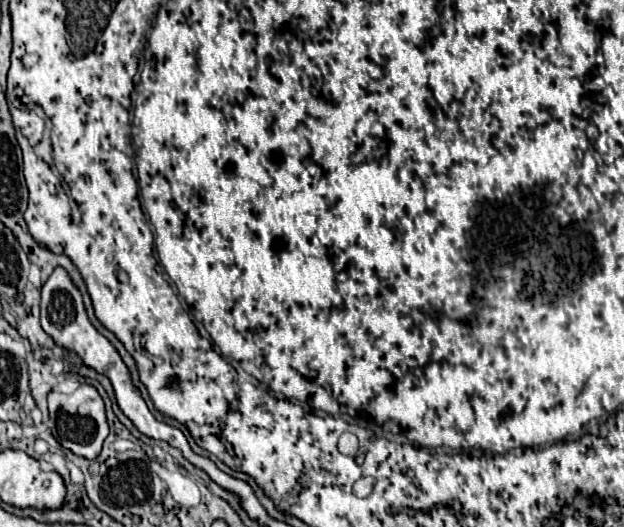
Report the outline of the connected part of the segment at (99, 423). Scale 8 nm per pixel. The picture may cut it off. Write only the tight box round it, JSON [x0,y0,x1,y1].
[49,384,109,460]

